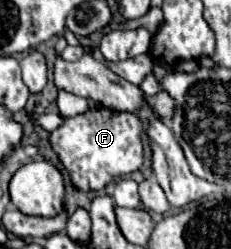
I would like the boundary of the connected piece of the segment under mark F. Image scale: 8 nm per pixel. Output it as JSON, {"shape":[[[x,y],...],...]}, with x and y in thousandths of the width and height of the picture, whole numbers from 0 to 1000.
{"shape":[[[411,434],[325,474],[281,474],[281,498],[221,530],[221,586],[307,691],[316,739],[351,763],[446,763],[489,715],[567,699],[619,659],[610,490],[558,450]]]}

